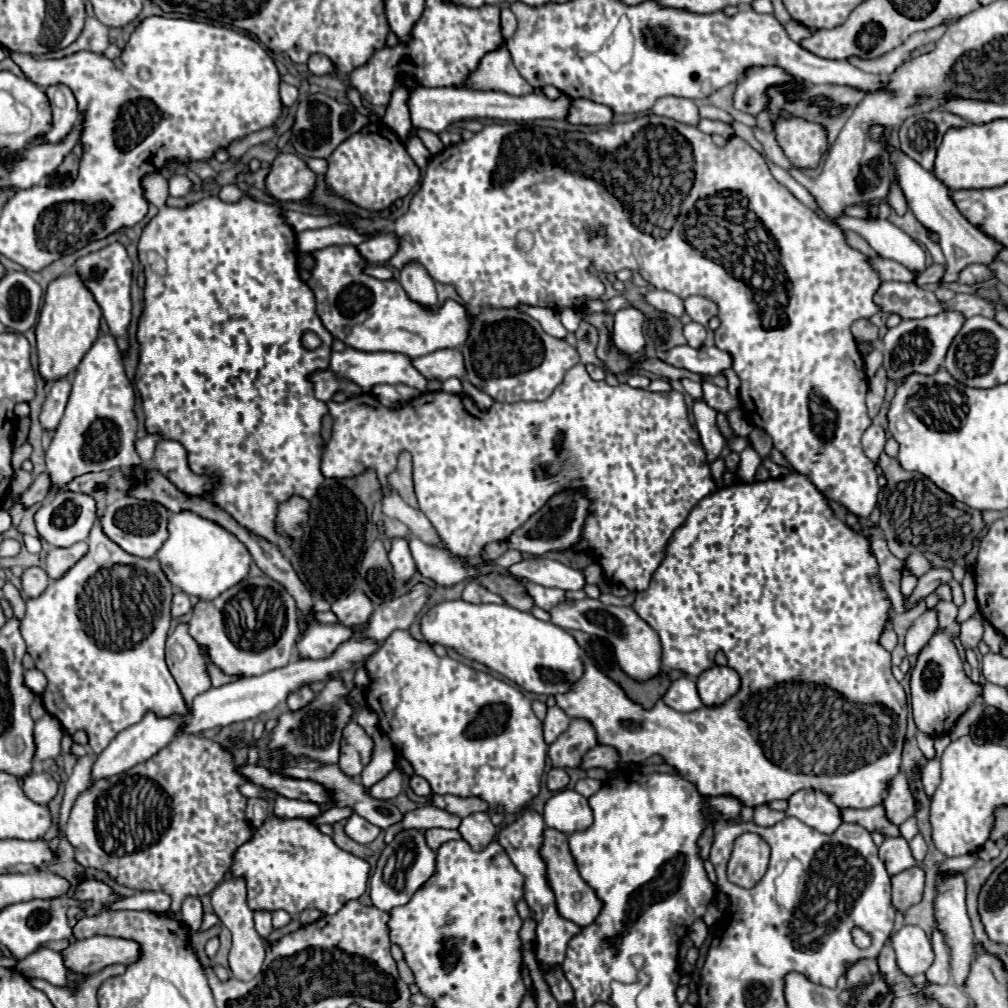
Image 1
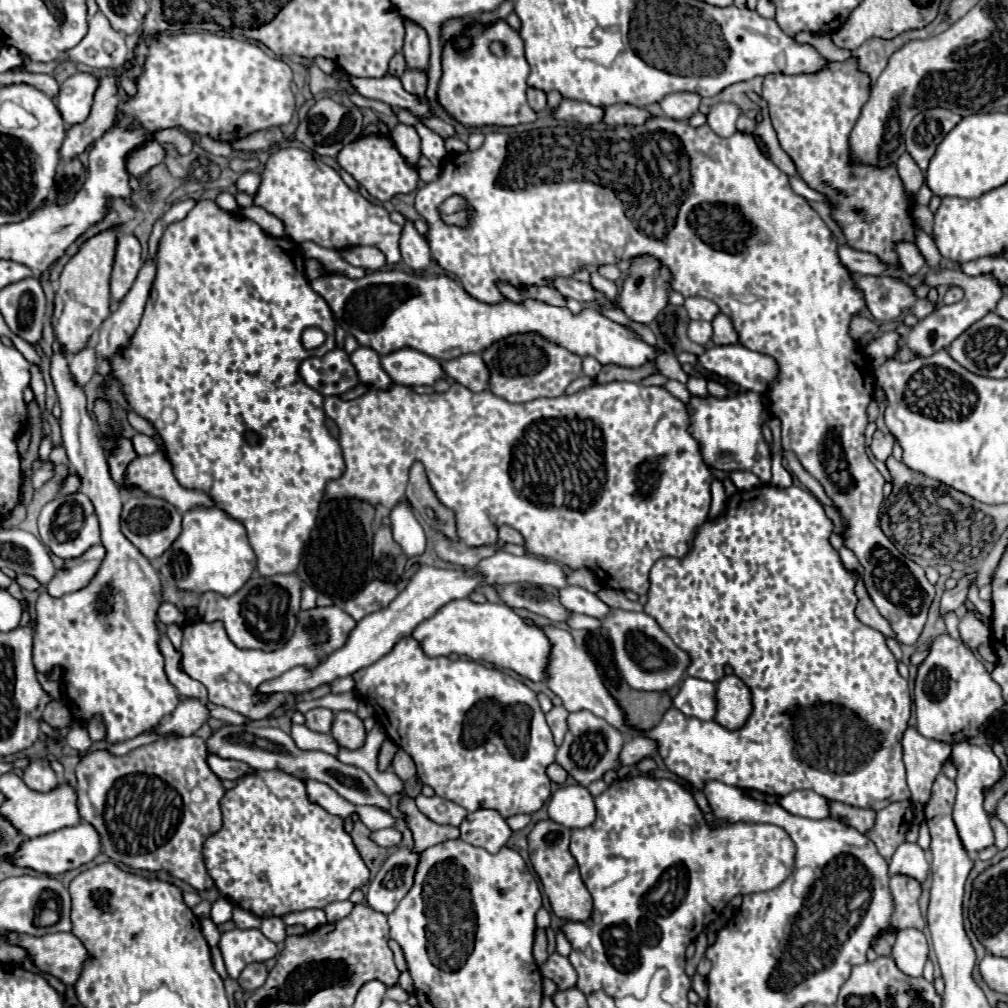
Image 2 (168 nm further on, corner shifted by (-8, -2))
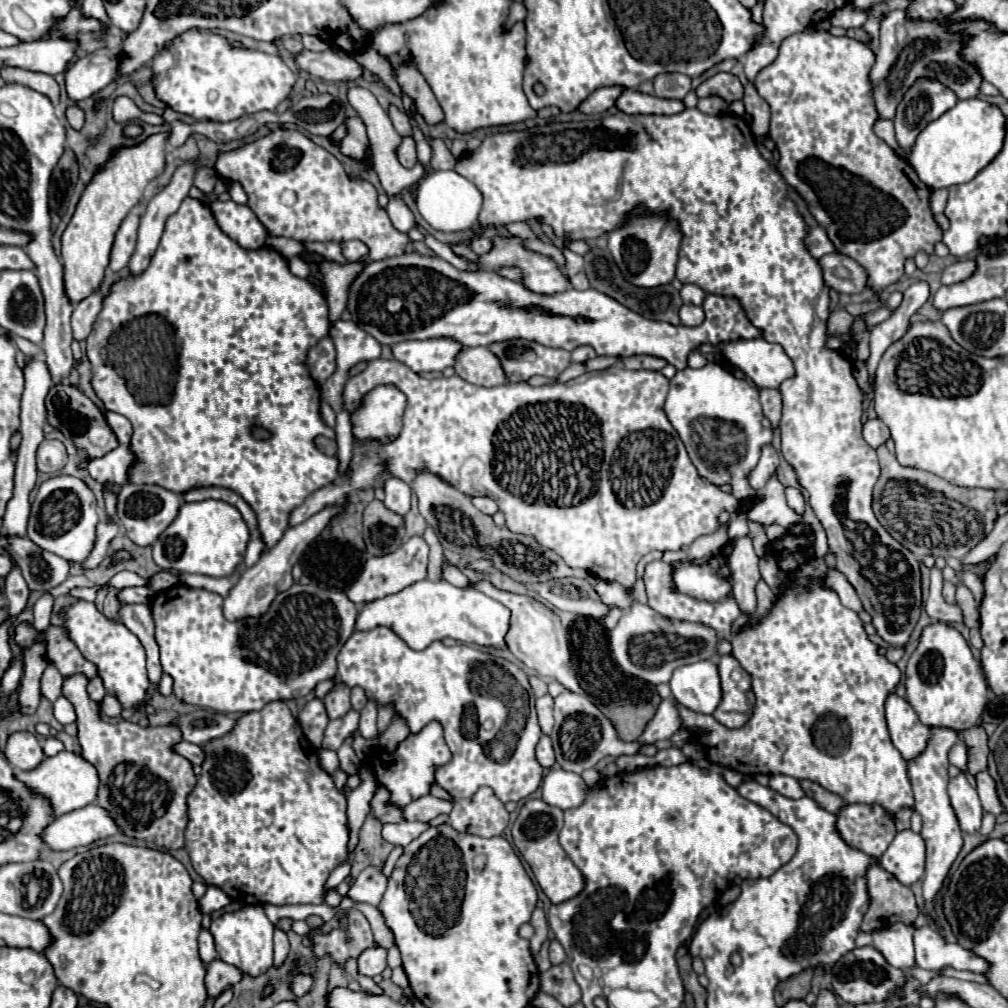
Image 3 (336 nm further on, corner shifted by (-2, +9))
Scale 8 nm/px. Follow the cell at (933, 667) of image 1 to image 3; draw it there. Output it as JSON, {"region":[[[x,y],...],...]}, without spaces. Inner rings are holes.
{"region":[[[934,622],[924,628],[918,648],[906,666],[906,700],[916,710],[922,724],[930,728],[968,730],[980,722],[988,702],[988,682],[980,662],[972,656],[962,634],[944,624]]]}

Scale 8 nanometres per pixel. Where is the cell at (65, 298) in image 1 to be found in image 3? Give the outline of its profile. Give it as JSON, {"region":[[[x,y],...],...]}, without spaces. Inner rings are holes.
{"region":[[[156,134],[134,148],[120,148],[86,186],[78,208],[62,234],[64,292],[72,304],[78,304],[100,290],[112,242],[122,220],[140,202],[146,184],[164,170],[166,138],[168,134]]]}

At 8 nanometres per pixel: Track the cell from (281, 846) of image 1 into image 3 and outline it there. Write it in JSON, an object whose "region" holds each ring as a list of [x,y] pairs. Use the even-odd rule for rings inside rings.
{"region":[[[270,702],[270,704],[266,704],[262,710],[258,710],[258,712],[250,712],[250,714],[244,714],[242,718],[238,718],[238,722],[236,722],[236,726],[234,726],[234,730],[226,736],[226,738],[218,738],[218,740],[214,740],[214,742],[208,742],[208,744],[204,744],[202,746],[204,750],[206,750],[206,762],[202,764],[202,774],[200,774],[200,778],[198,778],[198,786],[194,788],[194,792],[190,794],[190,798],[188,798],[188,816],[190,816],[190,822],[188,822],[188,828],[186,828],[186,852],[190,854],[190,860],[192,860],[192,866],[194,866],[194,870],[204,878],[204,882],[208,884],[208,886],[216,886],[216,888],[220,888],[226,896],[230,896],[234,902],[240,902],[240,904],[258,904],[258,906],[264,906],[266,902],[268,904],[276,904],[276,906],[284,906],[284,904],[316,904],[316,898],[320,898],[322,896],[322,888],[324,888],[324,882],[326,882],[326,878],[328,878],[328,874],[336,868],[336,866],[340,866],[342,862],[346,862],[348,860],[348,820],[346,820],[346,796],[344,794],[340,794],[338,790],[336,790],[336,786],[334,786],[334,782],[332,782],[332,778],[320,768],[320,764],[318,764],[318,756],[314,754],[316,752],[316,748],[314,746],[310,746],[310,742],[306,742],[306,738],[304,738],[304,734],[302,734],[302,728],[298,726],[298,720],[296,720],[296,716],[288,710],[288,706],[284,704],[284,702]]]}

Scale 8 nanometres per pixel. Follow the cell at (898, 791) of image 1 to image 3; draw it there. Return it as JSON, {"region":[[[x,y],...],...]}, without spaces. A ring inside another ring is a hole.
{"region":[[[848,804],[838,814],[838,832],[850,846],[880,858],[898,830],[894,816],[880,804]]]}

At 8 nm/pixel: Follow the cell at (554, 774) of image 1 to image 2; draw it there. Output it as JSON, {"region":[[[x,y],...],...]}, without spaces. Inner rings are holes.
{"region":[[[552,763],[552,765],[548,765],[548,769],[546,769],[546,775],[554,781],[554,783],[564,783],[566,781],[566,777],[568,777],[568,773],[558,765],[558,763]]]}

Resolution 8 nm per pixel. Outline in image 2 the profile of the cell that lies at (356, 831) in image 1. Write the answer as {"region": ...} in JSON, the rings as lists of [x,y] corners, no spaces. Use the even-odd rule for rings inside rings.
{"region":[[[378,829],[378,831],[372,831],[372,839],[380,847],[394,847],[394,845],[400,845],[402,833],[396,829]]]}

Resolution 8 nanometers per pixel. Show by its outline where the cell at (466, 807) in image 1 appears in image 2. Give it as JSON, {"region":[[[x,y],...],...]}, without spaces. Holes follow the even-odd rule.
{"region":[[[418,795],[416,805],[428,819],[432,819],[438,825],[458,827],[462,823],[462,819],[466,817],[466,813],[468,813],[464,807],[460,807],[460,805],[456,805],[456,803],[448,801],[448,799],[442,799],[438,795],[434,795],[434,797]]]}

